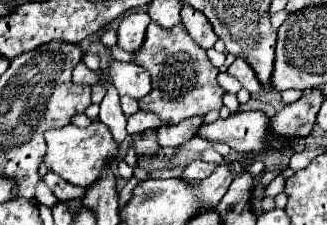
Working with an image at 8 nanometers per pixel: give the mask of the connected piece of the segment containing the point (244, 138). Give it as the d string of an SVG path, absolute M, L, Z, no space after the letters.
M252 110L252 112L238 112L238 114L230 114L226 120L218 118L216 122L202 126L198 130L198 136L208 138L208 140L218 140L218 142L226 142L232 150L236 152L246 152L248 156L262 156L262 154L288 154L294 152L294 140L284 138L284 136L276 136L270 130L270 118L262 112L262 110Z

